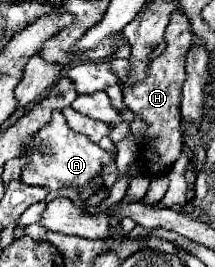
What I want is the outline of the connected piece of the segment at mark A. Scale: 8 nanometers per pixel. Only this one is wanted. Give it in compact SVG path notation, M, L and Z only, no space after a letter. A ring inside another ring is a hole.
M54 112L52 114L52 122L40 130L38 138L46 144L44 152L26 152L28 156L28 166L22 172L22 182L30 184L30 186L42 186L50 192L58 192L60 188L72 186L72 188L82 188L82 186L90 186L90 182L94 178L98 178L104 170L104 166L108 166L114 160L114 154L102 150L96 142L90 142L84 134L74 132L62 112Z

